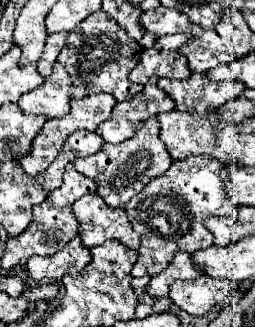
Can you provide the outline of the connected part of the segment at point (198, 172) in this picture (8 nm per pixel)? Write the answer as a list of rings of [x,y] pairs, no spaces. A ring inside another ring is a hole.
[[[189,156],[177,160],[163,174],[153,178],[137,196],[133,196],[127,206],[127,218],[135,232],[139,232],[141,246],[139,256],[133,266],[133,276],[155,276],[167,268],[171,258],[177,252],[195,252],[205,246],[211,246],[213,236],[203,226],[203,220],[209,216],[227,216],[227,196],[225,196],[225,168],[209,156]],[[189,220],[187,230],[183,232],[181,222]]]

